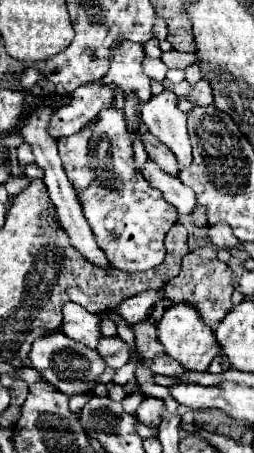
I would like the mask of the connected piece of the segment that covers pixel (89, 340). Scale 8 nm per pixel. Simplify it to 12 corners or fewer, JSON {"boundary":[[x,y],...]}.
{"boundary":[[66,302],[60,330],[88,348],[102,338],[102,318]]}

